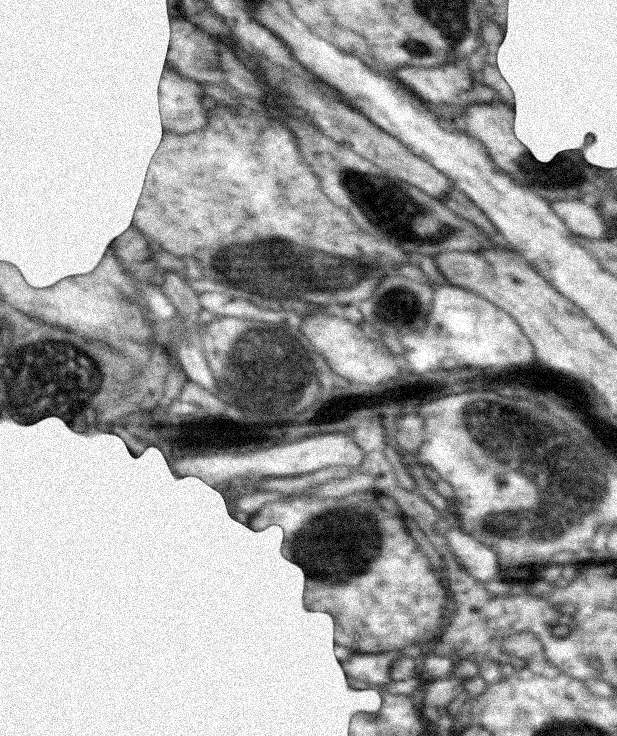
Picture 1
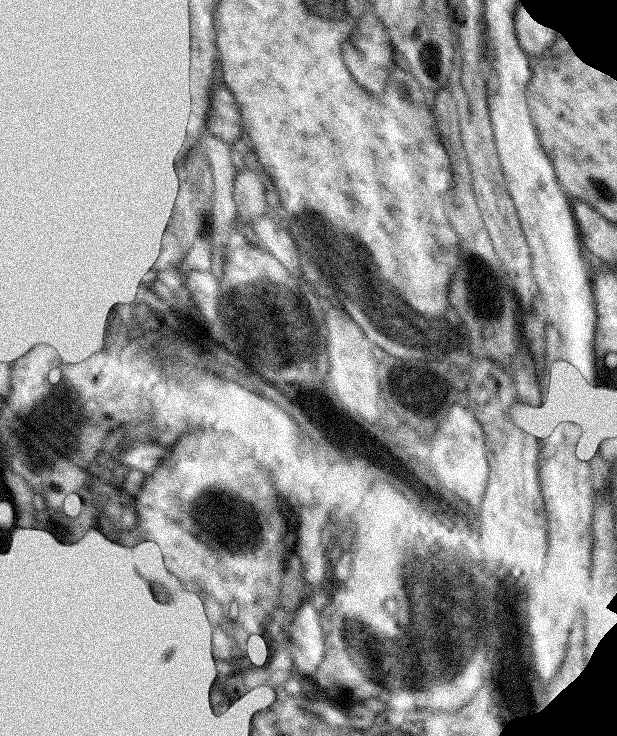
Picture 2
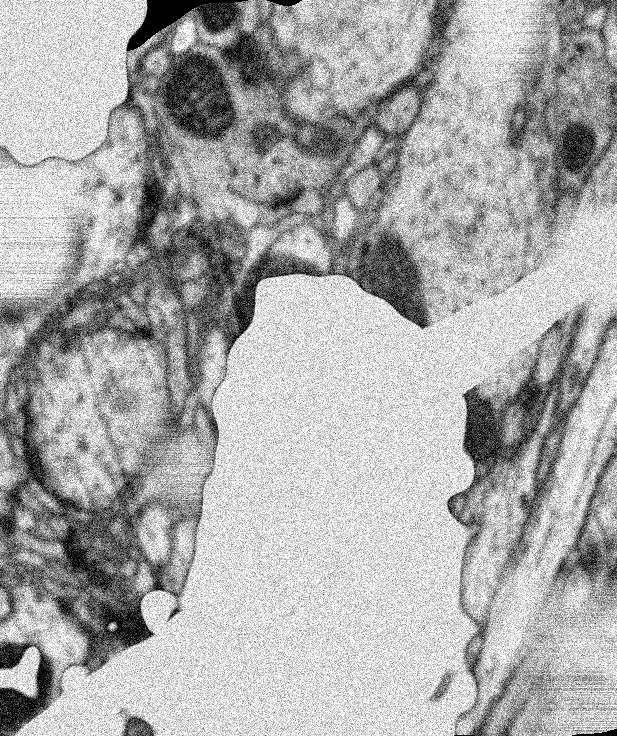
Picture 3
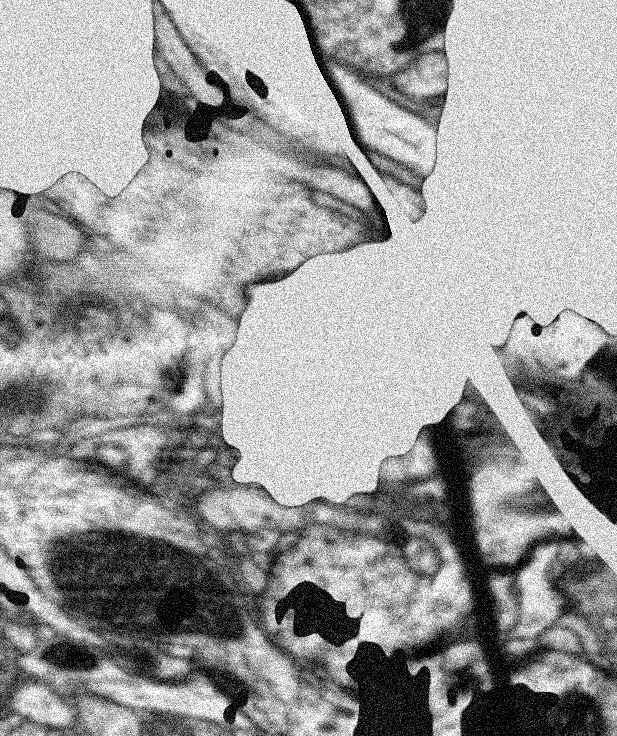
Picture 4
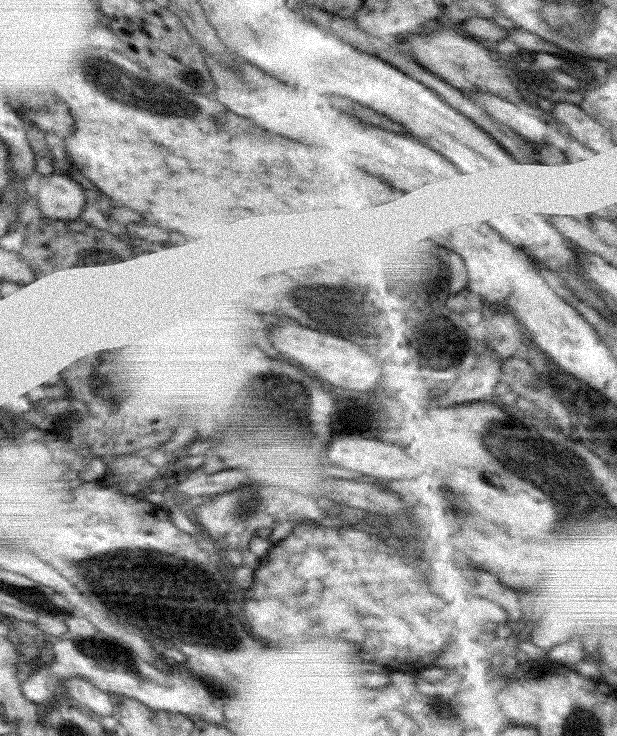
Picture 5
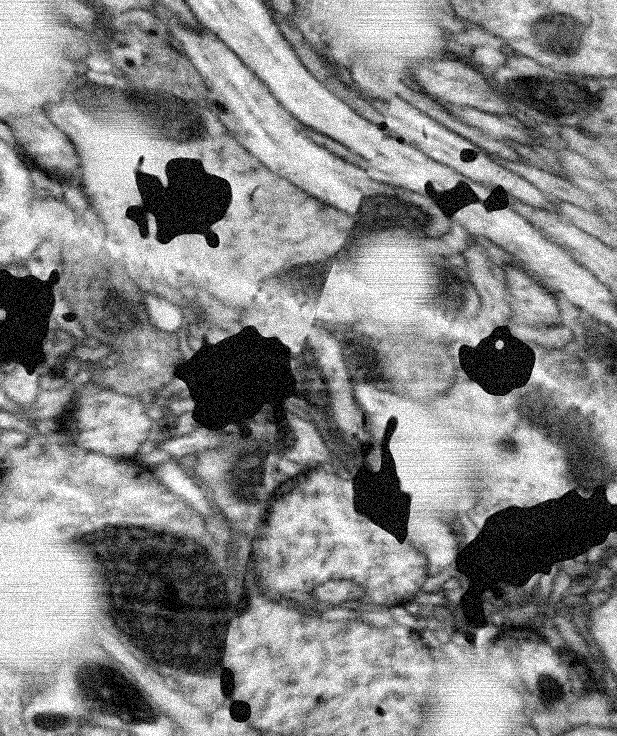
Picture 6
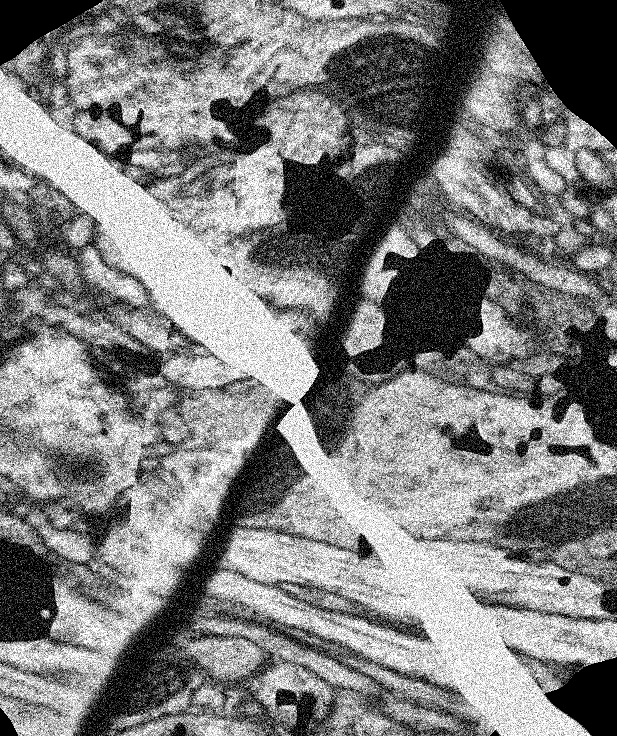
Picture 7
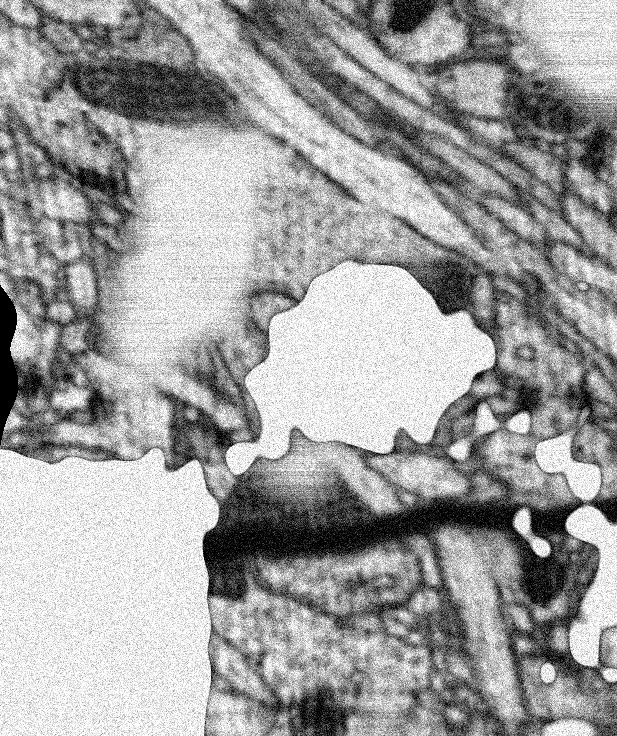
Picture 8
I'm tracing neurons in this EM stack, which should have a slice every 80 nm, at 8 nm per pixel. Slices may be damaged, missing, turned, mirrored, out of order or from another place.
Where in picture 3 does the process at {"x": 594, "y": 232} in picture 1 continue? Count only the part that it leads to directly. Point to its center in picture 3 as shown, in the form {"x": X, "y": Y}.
{"x": 578, "y": 583}

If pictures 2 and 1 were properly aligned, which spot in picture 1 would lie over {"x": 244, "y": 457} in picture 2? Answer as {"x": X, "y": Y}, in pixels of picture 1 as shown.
{"x": 308, "y": 501}

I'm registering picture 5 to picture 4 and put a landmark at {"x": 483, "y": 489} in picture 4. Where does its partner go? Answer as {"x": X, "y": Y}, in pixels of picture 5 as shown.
{"x": 494, "y": 515}

